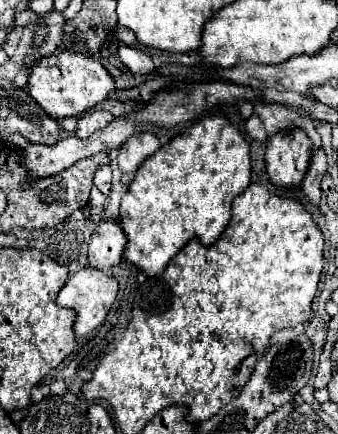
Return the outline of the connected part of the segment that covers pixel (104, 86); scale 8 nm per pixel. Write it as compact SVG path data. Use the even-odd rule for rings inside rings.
M60 51L58 55L42 57L32 67L30 79L28 79L30 97L52 119L64 119L68 115L84 113L88 109L92 109L96 103L104 101L114 91L116 91L114 79L98 59L86 57L82 53L72 53L72 51Z

